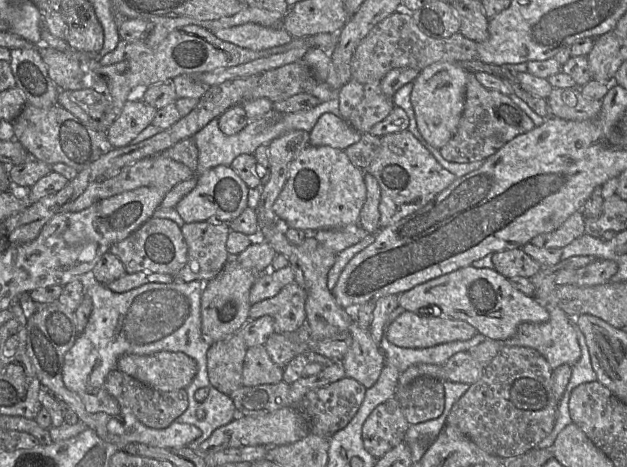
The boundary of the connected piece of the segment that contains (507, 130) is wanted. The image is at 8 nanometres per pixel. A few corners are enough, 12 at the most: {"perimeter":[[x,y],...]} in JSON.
{"perimeter":[[468,73],[454,163],[486,160],[535,128],[509,96]]}

